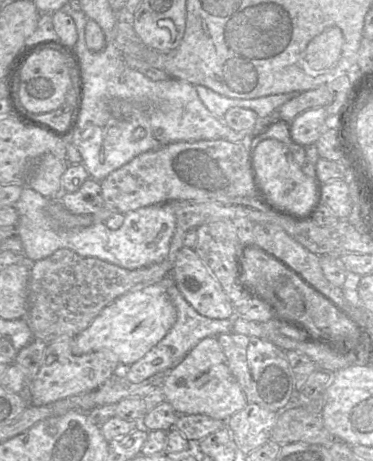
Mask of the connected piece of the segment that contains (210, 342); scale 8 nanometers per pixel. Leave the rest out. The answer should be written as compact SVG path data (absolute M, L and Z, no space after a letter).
M216 337L202 339L180 364L167 372L161 391L179 415L203 414L223 422L248 404Z

